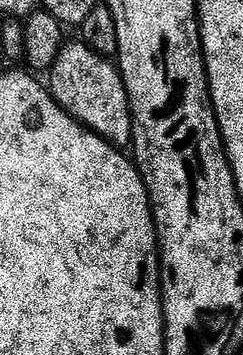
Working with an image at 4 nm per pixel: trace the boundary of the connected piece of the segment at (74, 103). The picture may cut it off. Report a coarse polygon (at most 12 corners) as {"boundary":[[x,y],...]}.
{"boundary":[[65,41],[50,71],[66,113],[121,148],[132,109],[117,63]]}

